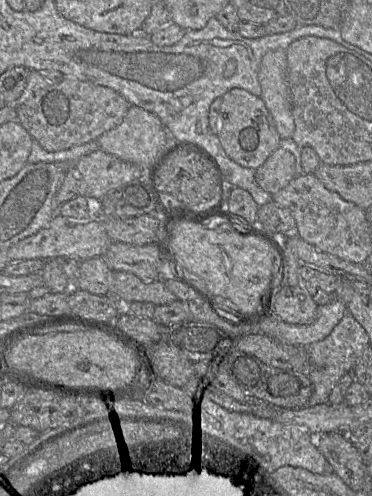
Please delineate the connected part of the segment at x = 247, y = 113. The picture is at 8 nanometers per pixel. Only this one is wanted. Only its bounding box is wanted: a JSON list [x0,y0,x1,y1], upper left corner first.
[217,88,281,169]

